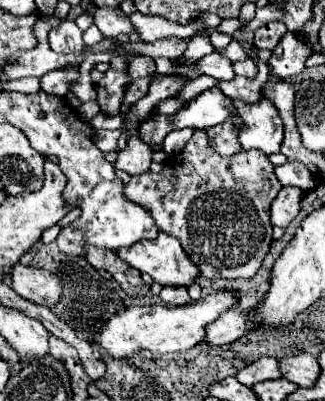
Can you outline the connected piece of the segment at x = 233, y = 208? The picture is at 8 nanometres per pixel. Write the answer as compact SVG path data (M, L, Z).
M195 130L183 152L167 158L163 170L159 174L139 174L131 176L125 184L125 198L143 206L153 216L155 224L175 236L183 250L189 254L191 262L199 266L199 274L205 278L253 278L261 268L263 258L269 252L271 244L271 220L269 206L275 200L283 186L275 176L275 166L269 162L269 156L261 150L237 152L231 158L223 158L215 154L215 148L209 144L207 130Z

